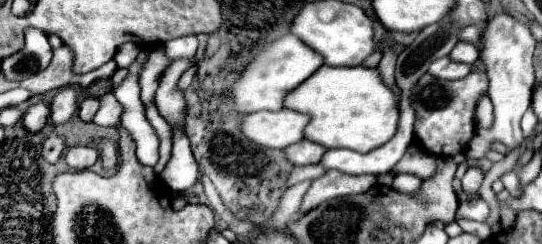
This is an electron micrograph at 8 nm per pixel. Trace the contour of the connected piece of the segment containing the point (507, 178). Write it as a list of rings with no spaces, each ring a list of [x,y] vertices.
[[[512,170],[512,172],[506,172],[502,178],[500,178],[506,186],[506,190],[510,192],[510,198],[520,198],[522,196],[522,186],[520,186],[520,180],[518,180],[518,174]]]

